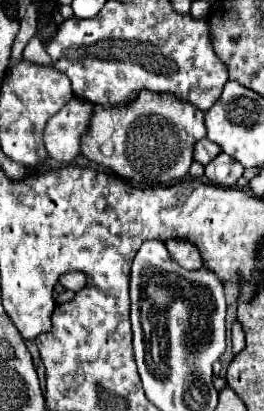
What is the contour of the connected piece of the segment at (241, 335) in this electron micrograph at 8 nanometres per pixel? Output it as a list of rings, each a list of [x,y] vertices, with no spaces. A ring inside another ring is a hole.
[[[233,322],[231,338],[233,338],[233,352],[235,352],[235,354],[239,354],[239,352],[245,348],[245,332],[243,332],[241,322]]]

